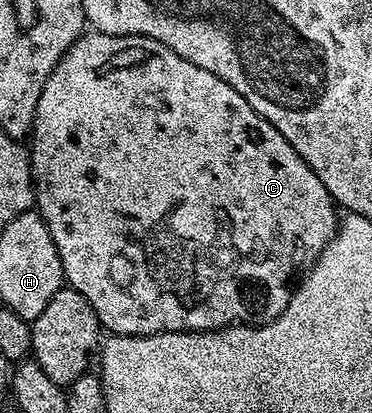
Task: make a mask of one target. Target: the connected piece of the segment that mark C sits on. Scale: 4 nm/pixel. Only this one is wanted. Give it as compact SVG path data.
M96 31L82 33L81 38L65 52L63 59L59 59L59 63L51 71L51 75L43 87L43 95L39 95L39 107L35 111L31 130L32 141L33 145L28 146L29 169L33 173L36 212L40 213L42 219L47 223L47 231L51 231L51 239L55 239L55 247L59 251L59 259L65 272L66 282L72 289L79 291L79 295L83 295L83 299L87 299L87 303L91 303L102 330L109 335L138 337L139 335L155 335L156 333L205 333L208 329L223 329L227 325L238 323L266 325L267 322L283 315L283 311L293 294L295 282L309 272L309 268L319 259L323 247L327 247L327 243L337 234L338 206L335 204L333 196L327 191L327 187L323 187L323 183L319 183L319 175L315 175L315 171L311 171L311 167L307 167L307 163L299 155L299 151L295 151L295 147L291 147L291 143L287 143L287 139L283 139L283 135L271 122L259 116L251 107L251 103L247 103L247 99L243 99L243 95L239 95L239 91L235 91L235 87L223 83L223 79L219 79L219 75L211 75L211 71L203 71L203 67L195 67L195 63L187 63L187 59L175 55L175 51L171 51L171 47L167 47L150 37L140 37L139 35L120 37Z

